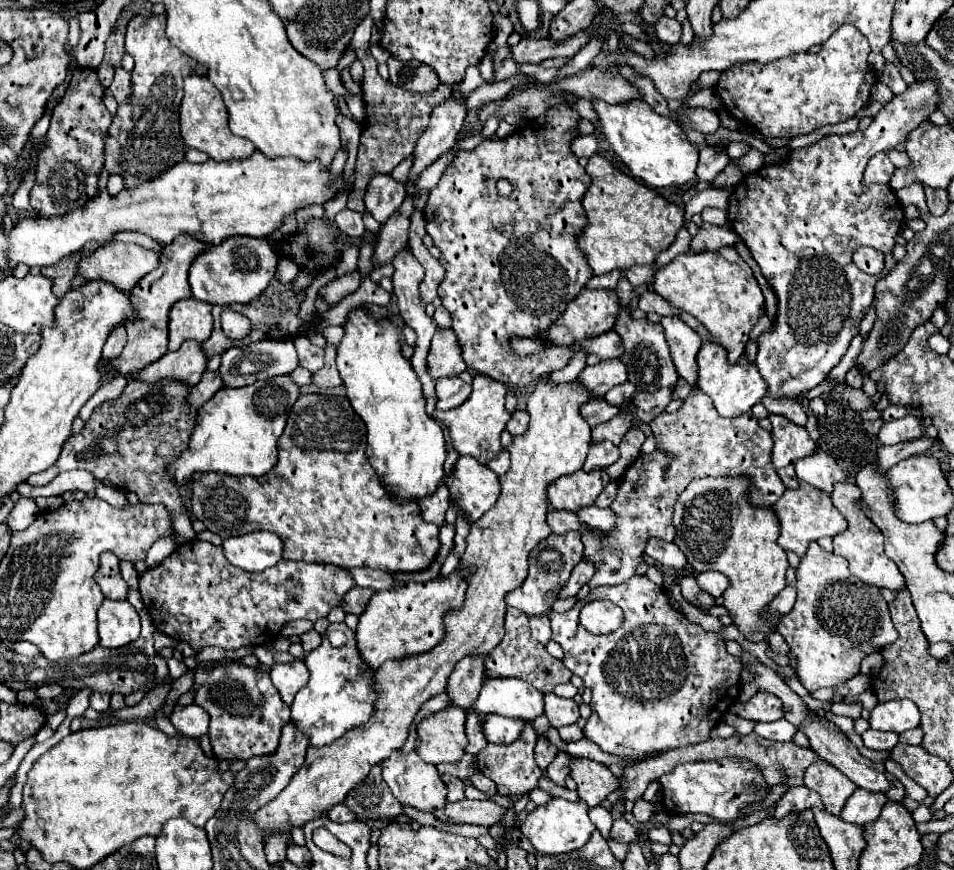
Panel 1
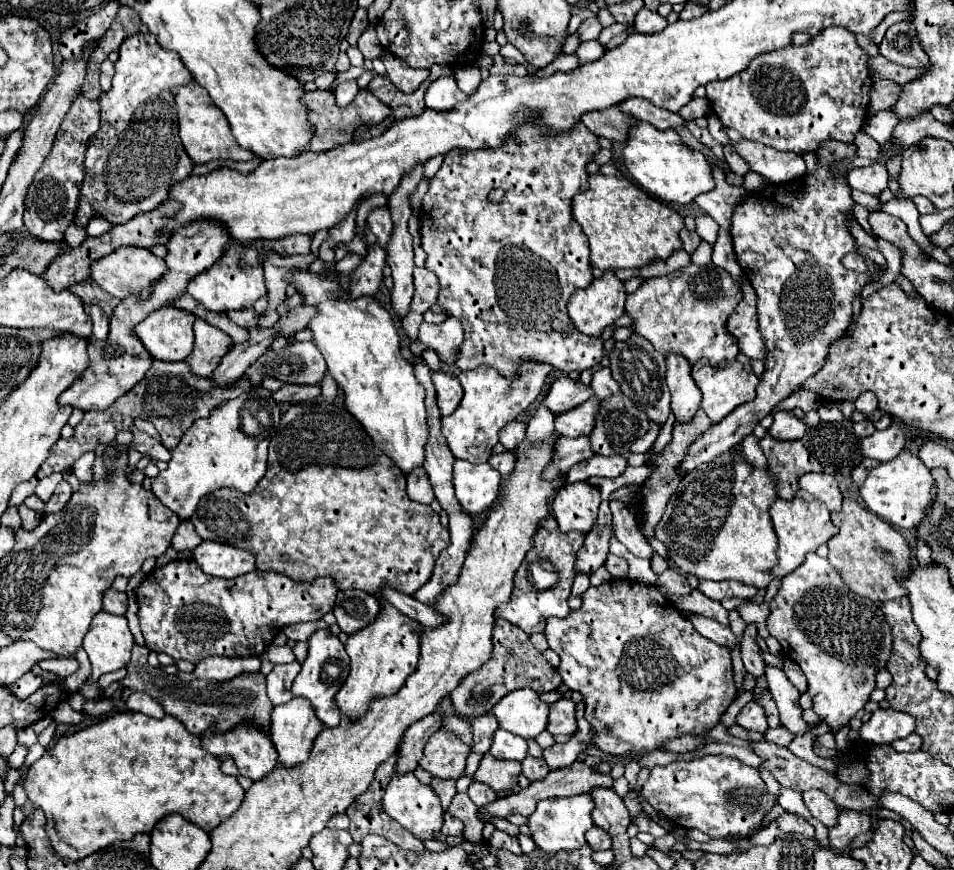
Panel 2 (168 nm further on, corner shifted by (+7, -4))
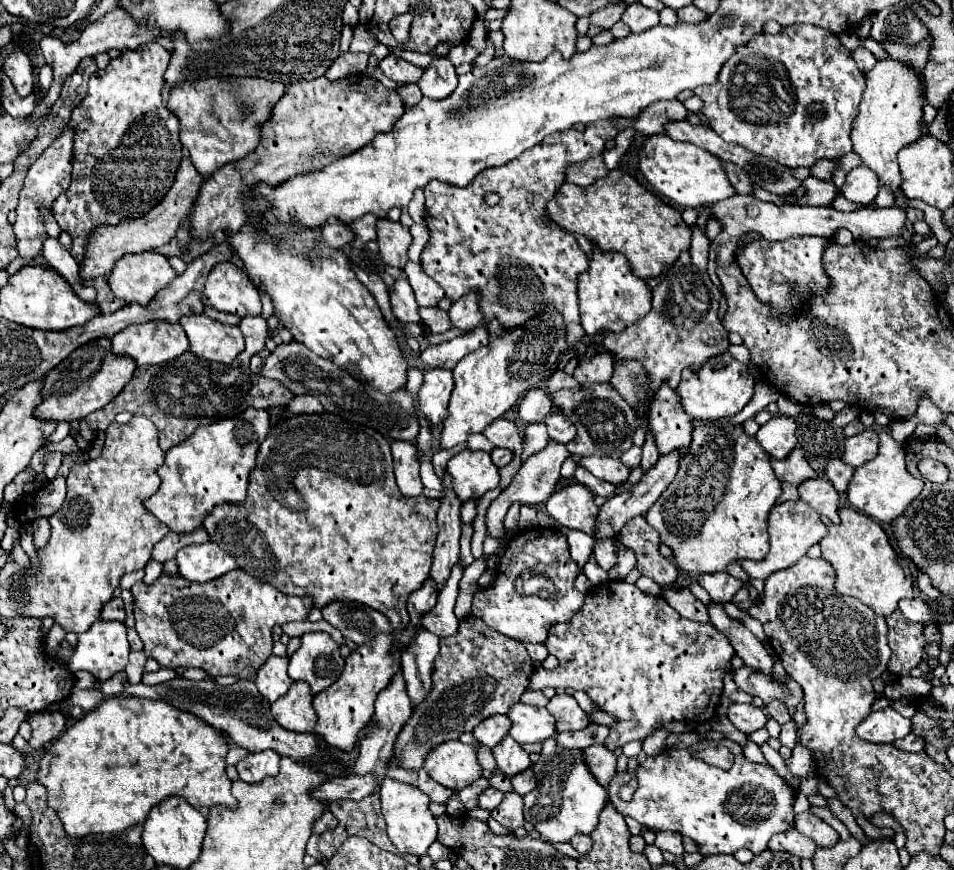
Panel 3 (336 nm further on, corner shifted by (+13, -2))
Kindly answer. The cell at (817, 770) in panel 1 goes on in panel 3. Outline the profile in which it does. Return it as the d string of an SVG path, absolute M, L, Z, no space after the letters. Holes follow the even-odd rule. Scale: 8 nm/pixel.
M806 810L806 812L800 812L794 816L794 826L810 836L816 846L834 846L836 840L838 840L838 832L826 824L822 818L818 818L816 814L812 814L812 810Z

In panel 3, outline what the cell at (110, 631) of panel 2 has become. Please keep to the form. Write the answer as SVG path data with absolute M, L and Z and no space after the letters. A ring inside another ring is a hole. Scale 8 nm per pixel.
M96 620L88 632L78 636L78 646L68 662L70 672L88 670L100 680L112 678L128 664L126 626L116 620Z

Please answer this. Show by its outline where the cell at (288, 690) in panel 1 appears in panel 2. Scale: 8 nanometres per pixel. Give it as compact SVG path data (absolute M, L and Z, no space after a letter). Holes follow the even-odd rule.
M290 662L290 664L280 664L274 666L272 672L266 676L266 688L268 688L268 698L272 700L274 706L278 704L286 704L292 700L292 682L296 678L296 674L300 672L300 664L298 662Z

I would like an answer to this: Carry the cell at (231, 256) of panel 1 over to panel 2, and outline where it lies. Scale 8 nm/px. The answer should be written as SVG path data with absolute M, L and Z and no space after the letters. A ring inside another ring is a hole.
M230 244L226 248L226 254L214 266L210 266L202 274L198 274L188 284L188 294L212 312L230 312L230 310L250 308L258 298L266 296L262 262L260 262L256 250L250 250L250 248L244 250L244 246Z

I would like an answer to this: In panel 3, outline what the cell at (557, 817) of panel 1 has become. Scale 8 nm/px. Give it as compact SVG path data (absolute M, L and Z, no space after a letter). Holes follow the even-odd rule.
M554 736L544 740L540 760L534 764L538 776L536 788L524 796L524 818L534 824L540 838L550 844L570 842L576 834L592 834L598 824L598 814L608 802L608 792L588 772L582 750L562 750L556 746Z

